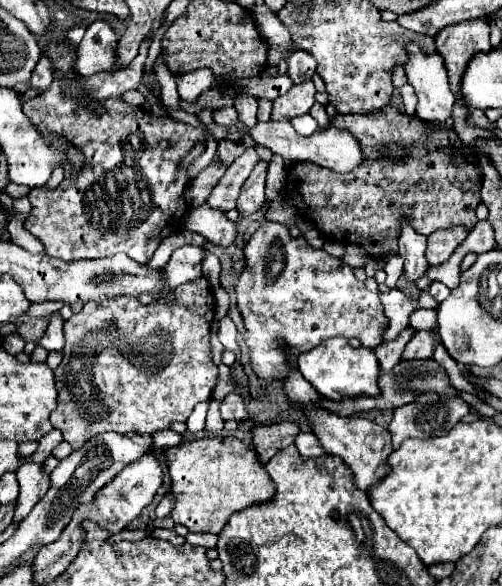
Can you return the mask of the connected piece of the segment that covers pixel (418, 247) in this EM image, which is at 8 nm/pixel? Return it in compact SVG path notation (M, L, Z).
M401 218L401 234L399 234L399 254L405 260L405 280L397 282L397 288L401 288L409 296L417 296L419 290L413 286L417 278L421 278L427 270L427 260L425 260L425 248L427 248L427 238L417 234L417 230Z

